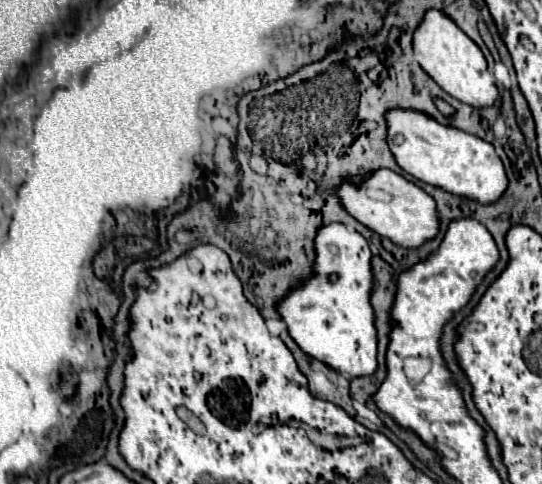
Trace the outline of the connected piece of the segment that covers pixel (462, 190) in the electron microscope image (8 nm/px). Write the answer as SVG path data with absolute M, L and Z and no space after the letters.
M412 109L388 111L386 121L390 135L390 151L394 153L398 165L412 177L428 185L440 187L452 195L474 199L482 205L496 203L504 195L508 187L504 163L494 151L494 147L484 139L478 139L476 135L454 127L444 127L432 117Z

